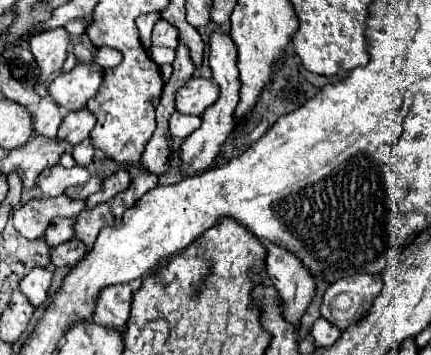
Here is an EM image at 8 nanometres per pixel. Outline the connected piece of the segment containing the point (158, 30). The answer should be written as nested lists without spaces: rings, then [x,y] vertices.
[[[160,18],[152,30],[152,46],[176,48],[178,46],[178,28],[174,28],[170,22]]]

